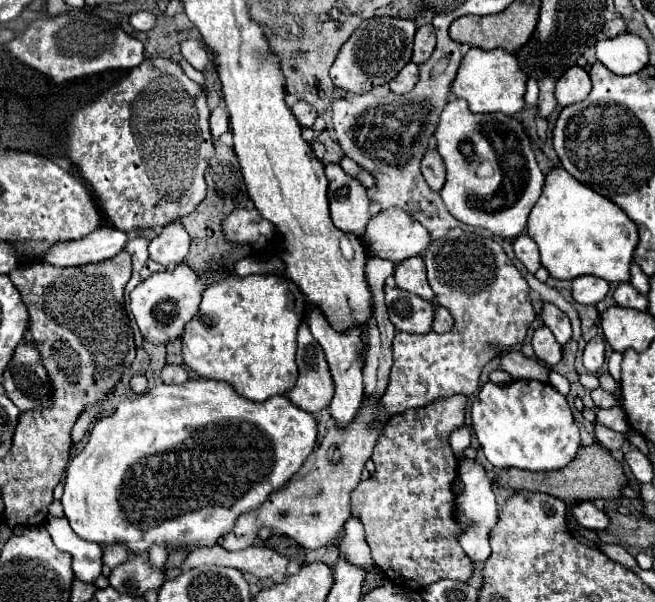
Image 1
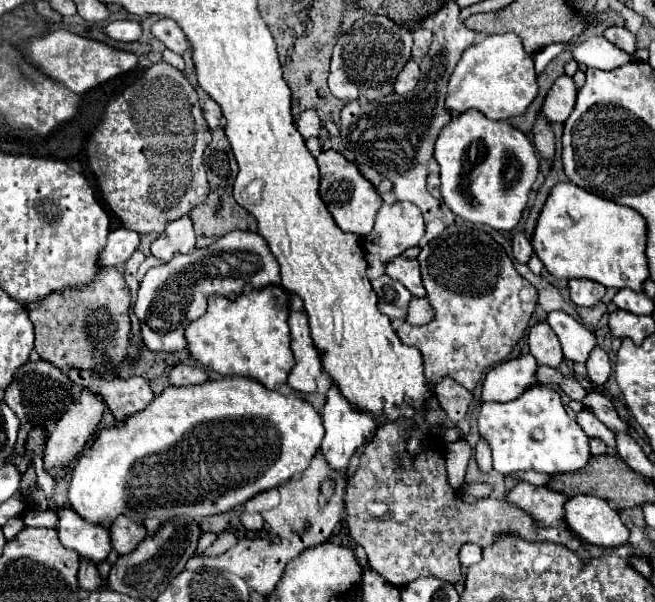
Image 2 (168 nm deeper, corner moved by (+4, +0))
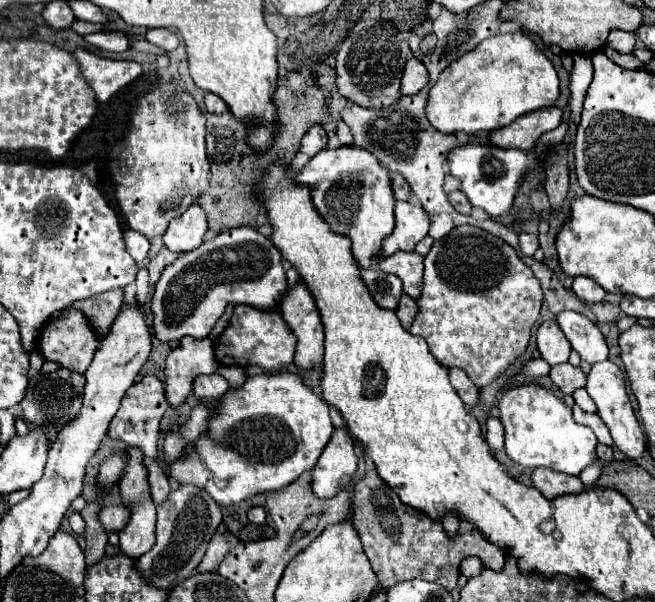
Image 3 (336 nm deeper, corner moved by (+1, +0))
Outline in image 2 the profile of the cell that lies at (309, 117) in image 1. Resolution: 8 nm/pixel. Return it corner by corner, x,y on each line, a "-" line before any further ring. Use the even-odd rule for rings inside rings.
305,110
305,112
301,112
301,116
297,118
297,130
301,132
303,138
319,136
321,120
319,120
317,112
315,112
315,110

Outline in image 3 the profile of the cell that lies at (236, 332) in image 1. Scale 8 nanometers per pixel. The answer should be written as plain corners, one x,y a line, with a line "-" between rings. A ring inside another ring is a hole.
236,306
228,328
216,338
216,358
224,366
262,366
268,372
286,368
294,360
296,336
278,310
262,312
252,306

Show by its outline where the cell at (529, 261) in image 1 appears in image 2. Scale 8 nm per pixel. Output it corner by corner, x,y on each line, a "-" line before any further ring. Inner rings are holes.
519,232
519,234
513,236
511,248
513,248
515,260
519,260
521,264
527,264
527,262
529,262
529,258
531,258
531,254
533,254
533,248
531,248
531,242
529,242
529,238
525,236
525,232

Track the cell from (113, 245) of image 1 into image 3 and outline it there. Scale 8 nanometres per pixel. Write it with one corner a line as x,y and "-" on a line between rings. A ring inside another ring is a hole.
126,230
124,234
124,242
126,242
126,248
130,252
130,256
140,264
146,260
148,256
148,250
150,250
150,242
146,236
134,232
134,230

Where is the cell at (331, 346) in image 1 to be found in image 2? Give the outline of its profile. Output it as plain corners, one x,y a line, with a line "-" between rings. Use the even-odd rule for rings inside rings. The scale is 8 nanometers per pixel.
331,382
331,388
327,392
327,402
323,406
323,412
321,412
321,418
323,418
323,426
325,426
325,438
323,438
323,444
321,444
321,452
325,454
329,466
337,472
345,472
347,470
347,464
349,464
349,458
351,454
361,446
365,444
367,440
371,440
371,436
375,434
377,426
373,422
373,418
365,412
359,412
341,392
339,392
339,386
335,382

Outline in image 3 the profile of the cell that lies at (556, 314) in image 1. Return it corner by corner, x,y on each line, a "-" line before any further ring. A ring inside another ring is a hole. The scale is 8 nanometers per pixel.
562,312
558,314
558,324
566,338
570,340
572,348
582,356
582,360
590,364
608,360
608,346
604,334
584,314

